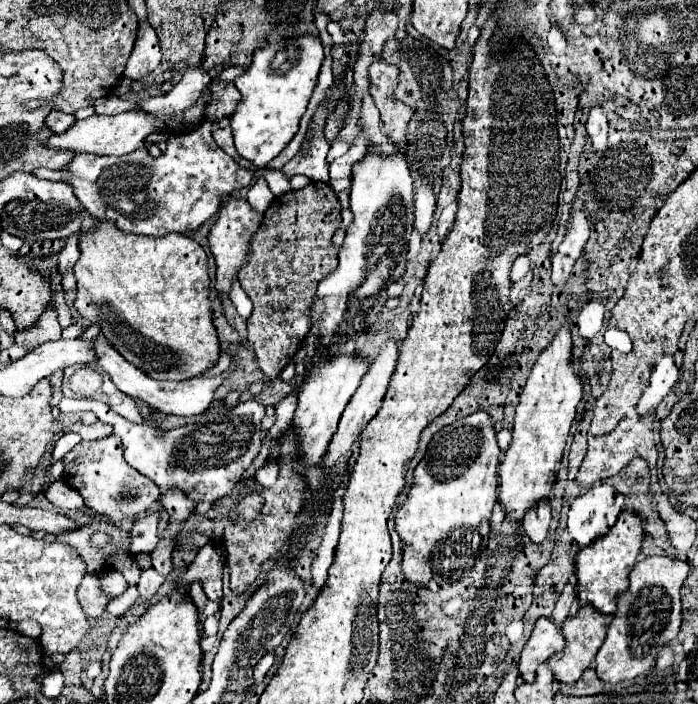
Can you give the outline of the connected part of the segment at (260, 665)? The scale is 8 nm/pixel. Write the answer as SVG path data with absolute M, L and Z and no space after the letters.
M265 654L265 656L257 662L257 666L255 666L255 674L253 674L255 682L261 682L261 680L265 678L265 674L267 674L269 668L273 666L273 662L275 662L275 656L273 656L273 654Z

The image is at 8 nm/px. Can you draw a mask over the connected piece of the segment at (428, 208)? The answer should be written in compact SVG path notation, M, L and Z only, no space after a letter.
M415 178L415 182L417 182L417 194L415 194L415 228L417 228L419 236L423 238L429 232L429 226L431 226L431 220L433 220L435 194L419 178Z

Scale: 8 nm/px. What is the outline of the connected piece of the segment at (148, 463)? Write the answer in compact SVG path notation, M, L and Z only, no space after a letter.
M63 398L59 408L61 412L93 410L99 420L107 424L111 422L113 434L123 440L125 460L129 466L151 478L159 486L161 494L181 490L193 502L213 502L229 496L261 450L261 420L265 416L265 408L255 400L239 402L229 410L205 412L197 422L167 432L157 432L149 422L135 424L125 420L121 414L97 400Z

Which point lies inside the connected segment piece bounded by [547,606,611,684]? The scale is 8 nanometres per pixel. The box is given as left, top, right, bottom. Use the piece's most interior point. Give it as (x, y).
(584, 633)

